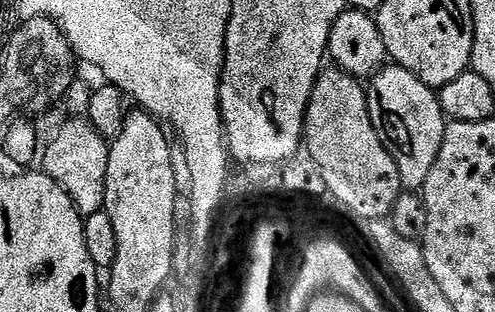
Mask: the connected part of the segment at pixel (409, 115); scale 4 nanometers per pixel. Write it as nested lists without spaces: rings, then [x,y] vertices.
[[[388,63],[370,78],[367,106],[381,143],[397,163],[404,190],[422,190],[425,179],[429,179],[429,171],[433,171],[433,163],[437,163],[449,124],[443,116],[436,90],[421,83],[417,75],[405,71],[400,65]]]

